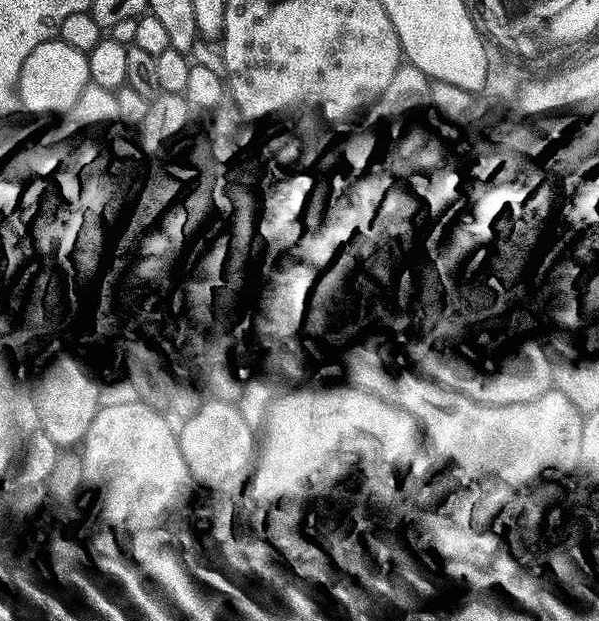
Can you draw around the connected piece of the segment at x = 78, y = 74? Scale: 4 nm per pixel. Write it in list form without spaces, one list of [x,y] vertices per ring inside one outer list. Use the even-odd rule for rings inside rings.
[[[47,40],[40,43],[30,53],[28,60],[24,60],[24,68],[20,72],[20,80],[18,81],[18,95],[22,101],[23,111],[29,112],[31,110],[34,113],[31,115],[58,116],[54,114],[62,114],[62,116],[66,116],[76,104],[76,100],[80,100],[80,92],[84,92],[84,88],[88,85],[91,85],[91,78],[87,55],[61,40]]]

